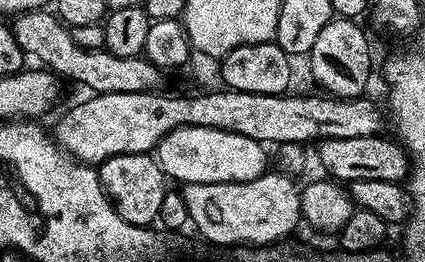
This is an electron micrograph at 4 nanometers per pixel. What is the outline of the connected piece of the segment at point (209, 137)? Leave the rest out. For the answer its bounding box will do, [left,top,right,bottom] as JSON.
[156,126,268,184]

